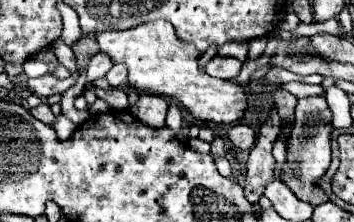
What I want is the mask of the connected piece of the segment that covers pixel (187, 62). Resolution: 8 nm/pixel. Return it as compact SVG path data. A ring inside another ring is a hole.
M167 20L147 22L129 30L101 32L97 34L97 42L99 48L111 56L113 64L125 64L129 68L131 88L179 100L199 120L215 124L233 124L241 120L247 112L245 88L233 80L221 80L201 72L201 52L195 46L179 40L175 28Z

